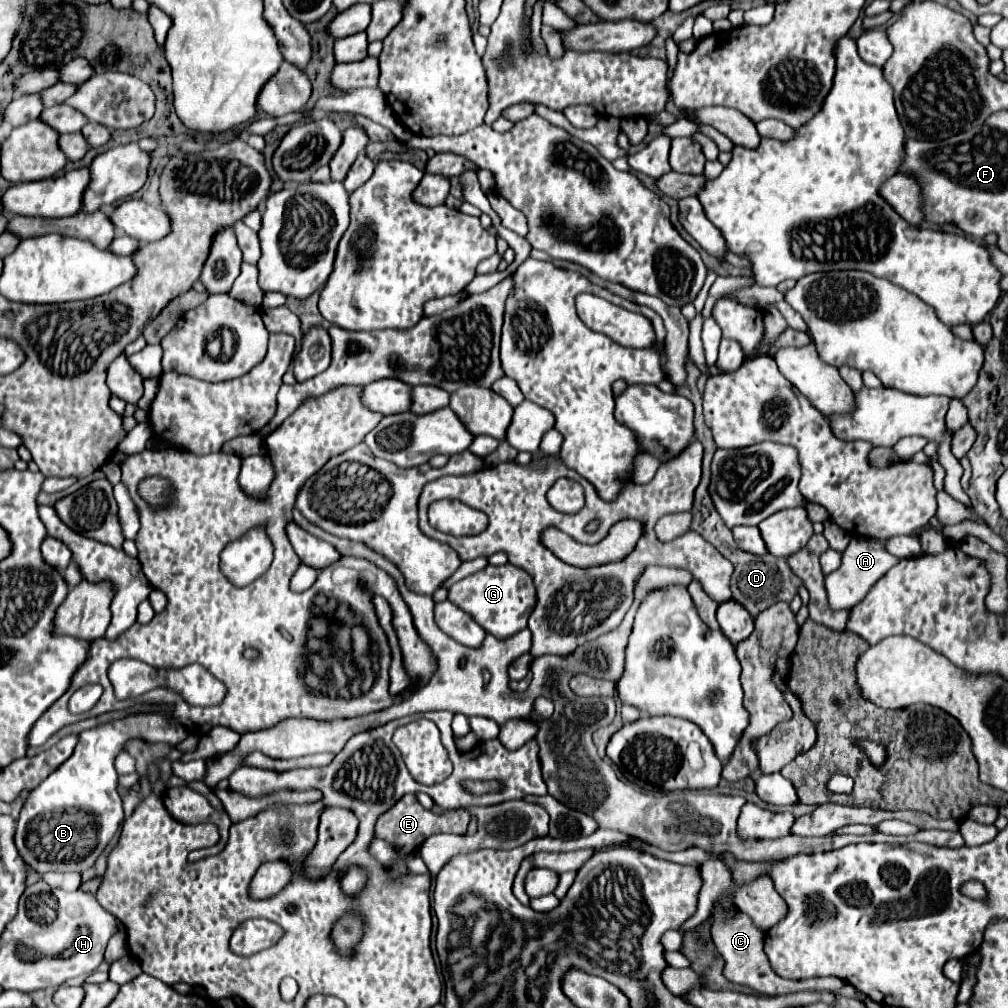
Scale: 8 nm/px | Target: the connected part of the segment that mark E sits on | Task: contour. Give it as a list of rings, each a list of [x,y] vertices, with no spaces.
[[[404,795],[396,807],[392,807],[388,813],[380,815],[376,823],[376,837],[384,841],[392,841],[394,845],[404,845],[404,849],[418,849],[424,839],[428,839],[434,833],[456,833],[456,835],[466,835],[466,827],[470,823],[470,813],[466,809],[458,811],[448,811],[448,813],[432,813],[424,809],[416,795]]]

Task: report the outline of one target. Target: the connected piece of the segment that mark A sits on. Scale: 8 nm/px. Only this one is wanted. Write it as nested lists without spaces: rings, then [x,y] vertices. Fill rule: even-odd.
[[[852,537],[850,545],[844,551],[840,569],[834,571],[834,573],[830,573],[826,577],[826,581],[824,581],[830,607],[832,609],[852,609],[854,605],[858,605],[866,597],[866,593],[870,591],[870,587],[888,569],[892,569],[898,561],[900,561],[898,557],[894,557],[892,553],[886,551],[882,539],[874,539],[874,537]]]

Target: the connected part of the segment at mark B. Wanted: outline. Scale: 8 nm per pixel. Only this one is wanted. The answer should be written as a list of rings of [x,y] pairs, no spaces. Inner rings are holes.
[[[138,713],[80,733],[72,757],[30,791],[20,811],[20,819],[16,821],[14,841],[20,857],[30,869],[40,875],[48,871],[82,873],[94,865],[124,821],[114,761],[118,753],[124,751],[126,741],[134,737],[140,737],[146,743],[178,745],[188,733],[180,721],[168,719],[162,713]]]

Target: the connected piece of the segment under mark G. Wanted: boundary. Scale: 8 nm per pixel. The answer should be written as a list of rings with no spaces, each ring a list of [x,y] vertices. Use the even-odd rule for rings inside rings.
[[[510,563],[502,567],[488,565],[480,573],[474,573],[450,587],[448,599],[456,603],[460,609],[470,613],[478,625],[486,629],[486,633],[492,633],[494,637],[512,637],[520,629],[526,627],[528,617],[536,605],[536,587],[532,583],[532,577]]]

